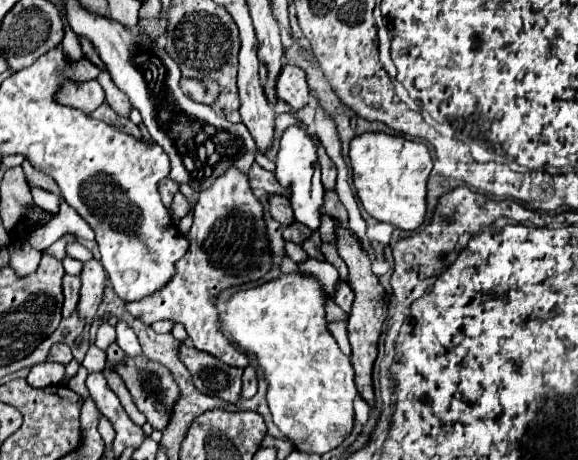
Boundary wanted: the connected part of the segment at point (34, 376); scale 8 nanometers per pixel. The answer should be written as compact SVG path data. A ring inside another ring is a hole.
M45 362L45 364L33 366L25 380L33 388L45 388L45 386L59 384L63 378L63 372L65 372L65 366L55 364L55 362Z

